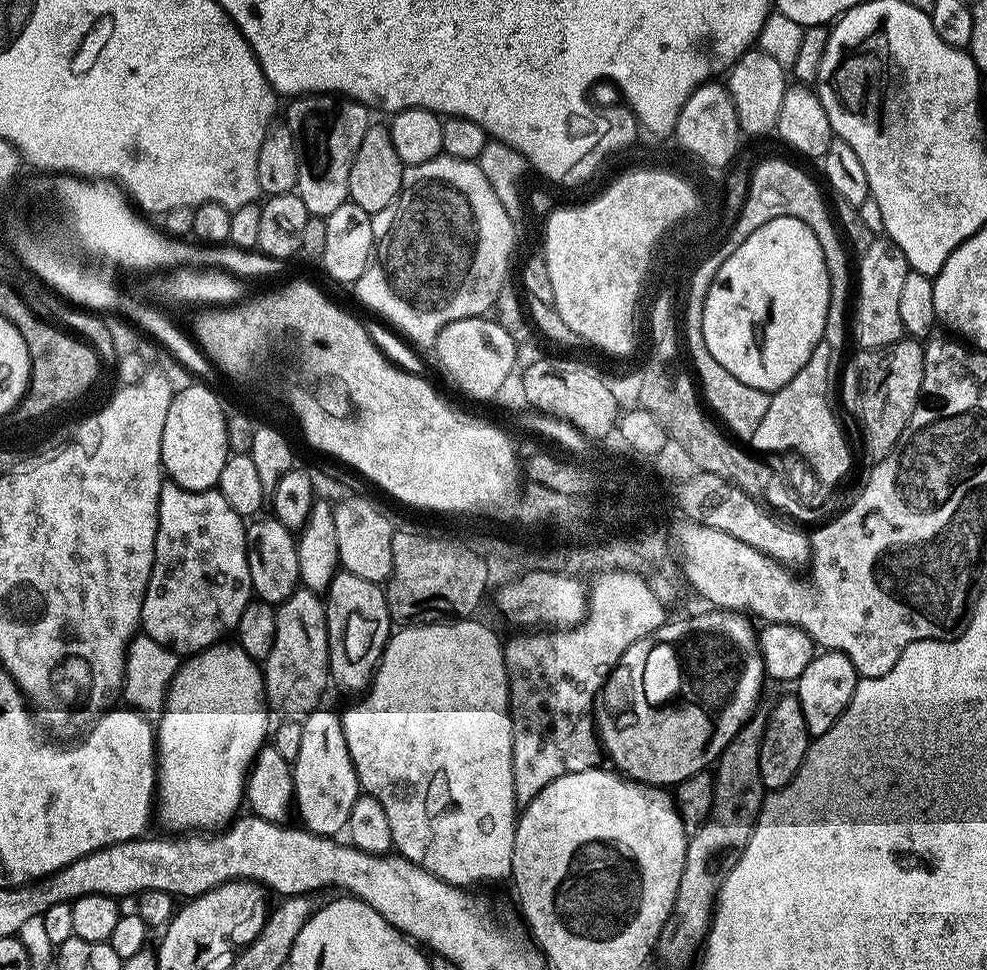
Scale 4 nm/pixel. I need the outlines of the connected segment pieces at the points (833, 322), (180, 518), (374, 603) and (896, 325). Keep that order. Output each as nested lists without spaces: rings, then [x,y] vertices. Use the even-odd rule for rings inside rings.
[[[764,160],[761,164],[759,161],[752,169],[748,197],[737,220],[739,228],[736,228],[736,232],[733,233],[732,242],[728,244],[728,247],[720,252],[716,259],[708,261],[703,268],[700,268],[699,275],[696,275],[695,284],[692,286],[691,311],[688,311],[686,322],[682,327],[683,339],[688,339],[688,352],[692,355],[693,364],[691,367],[694,369],[695,379],[698,381],[703,403],[711,409],[715,419],[729,433],[732,431],[734,435],[741,436],[744,442],[751,441],[754,430],[758,430],[759,424],[762,423],[766,396],[765,393],[754,390],[754,386],[746,386],[746,382],[738,382],[738,378],[734,378],[734,374],[730,374],[730,370],[726,370],[726,366],[722,366],[722,362],[718,362],[718,358],[714,358],[714,354],[710,354],[710,350],[706,350],[706,338],[702,334],[702,310],[706,294],[714,282],[714,274],[718,274],[722,262],[726,262],[729,254],[738,246],[742,246],[742,242],[746,242],[746,238],[750,238],[750,234],[754,234],[754,230],[758,230],[758,226],[766,226],[766,222],[783,216],[798,218],[802,222],[806,222],[806,226],[810,226],[810,230],[814,230],[814,234],[818,238],[818,246],[822,246],[822,254],[826,258],[826,274],[830,274],[830,306],[828,307],[826,342],[832,351],[833,365],[843,365],[846,360],[843,348],[844,339],[847,336],[849,339],[850,336],[850,289],[854,284],[854,268],[853,265],[852,268],[848,265],[850,252],[842,239],[841,229],[838,227],[833,213],[831,211],[828,213],[828,204],[824,201],[819,186],[802,169],[795,168],[788,160]]]
[[[165,482],[160,487],[160,505],[158,506],[158,530],[156,531],[156,561],[150,574],[150,582],[146,586],[146,594],[142,602],[142,614],[140,615],[140,628],[143,635],[154,638],[162,646],[172,649],[177,654],[195,654],[203,652],[205,648],[213,647],[225,639],[224,636],[231,633],[238,626],[242,618],[242,610],[246,610],[249,600],[254,593],[250,582],[250,566],[248,565],[248,533],[245,521],[238,513],[230,508],[226,498],[217,490],[206,492],[191,492],[182,486],[171,482]]]
[[[337,571],[331,586],[326,593],[326,611],[328,613],[328,670],[331,679],[340,688],[348,692],[363,693],[372,683],[376,668],[388,645],[388,638],[394,628],[392,615],[388,612],[388,597],[380,584],[370,582],[366,578],[358,578],[358,574]]]
[[[876,238],[873,245],[858,256],[858,261],[858,283],[854,288],[854,340],[856,336],[859,347],[864,350],[901,343],[906,333],[898,305],[904,279],[910,271],[906,254],[898,250],[893,240]]]

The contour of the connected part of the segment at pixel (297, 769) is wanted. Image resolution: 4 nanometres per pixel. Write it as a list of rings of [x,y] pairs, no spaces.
[[[317,710],[303,717],[300,724],[302,742],[298,746],[298,758],[292,764],[292,781],[296,787],[295,811],[300,812],[303,827],[316,836],[336,838],[348,827],[350,810],[361,796],[360,780],[346,746],[346,734],[342,722],[334,711]]]

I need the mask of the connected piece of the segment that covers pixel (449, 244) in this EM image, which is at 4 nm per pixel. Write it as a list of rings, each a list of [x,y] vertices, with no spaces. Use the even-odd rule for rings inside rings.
[[[441,154],[430,162],[407,165],[394,202],[372,216],[374,255],[362,278],[355,282],[356,296],[418,347],[431,349],[438,333],[450,322],[493,311],[498,292],[509,279],[508,259],[516,244],[512,224],[514,217],[503,209],[477,161]]]

